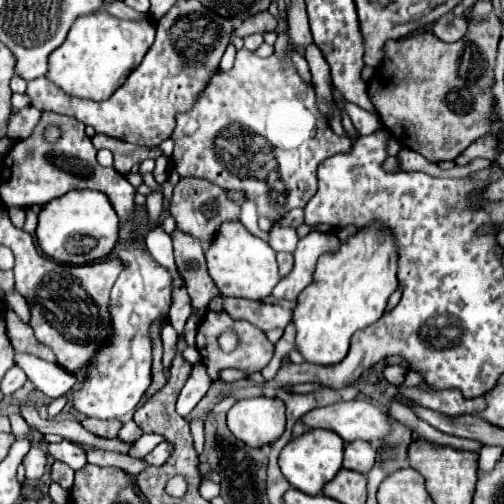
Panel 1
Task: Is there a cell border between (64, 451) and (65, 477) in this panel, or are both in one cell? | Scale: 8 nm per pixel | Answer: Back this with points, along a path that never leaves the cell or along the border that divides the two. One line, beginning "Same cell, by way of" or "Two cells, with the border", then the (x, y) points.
Two cells, with the border (56, 461), (63, 461), (64, 463), (67, 463), (70, 467), (72, 467), (72, 469), (75, 470)

